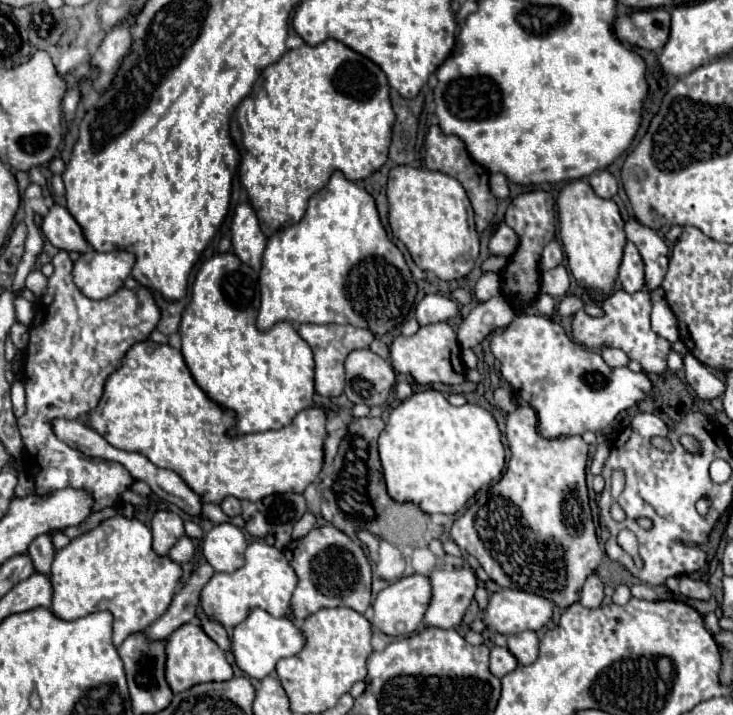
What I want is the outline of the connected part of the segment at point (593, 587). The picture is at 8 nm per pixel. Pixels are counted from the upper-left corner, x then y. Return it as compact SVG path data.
M592 574L592 576L588 576L588 580L582 588L580 604L586 608L598 608L602 604L602 600L604 600L604 584L596 574Z

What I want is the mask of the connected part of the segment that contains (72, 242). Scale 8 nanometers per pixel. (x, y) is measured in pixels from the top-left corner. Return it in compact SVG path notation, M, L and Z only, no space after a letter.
M52 206L44 216L42 232L46 240L66 252L86 252L90 248L80 224L72 218L72 214L62 206Z

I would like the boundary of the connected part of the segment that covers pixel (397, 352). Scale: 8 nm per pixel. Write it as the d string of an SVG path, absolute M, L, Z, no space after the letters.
M446 322L422 326L414 336L402 336L402 334L396 336L390 346L390 360L396 372L402 372L402 374L410 372L412 378L424 386L436 384L436 382L456 386L466 380L464 376L466 368L462 364L456 332Z

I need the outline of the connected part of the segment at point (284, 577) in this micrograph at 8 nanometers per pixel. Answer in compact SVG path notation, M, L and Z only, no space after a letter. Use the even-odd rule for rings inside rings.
M266 542L248 544L244 558L246 562L242 568L232 574L214 574L200 592L200 604L204 614L220 622L228 632L232 632L234 626L246 620L246 616L254 608L262 608L274 616L284 616L290 606L294 584L298 582L284 554Z

